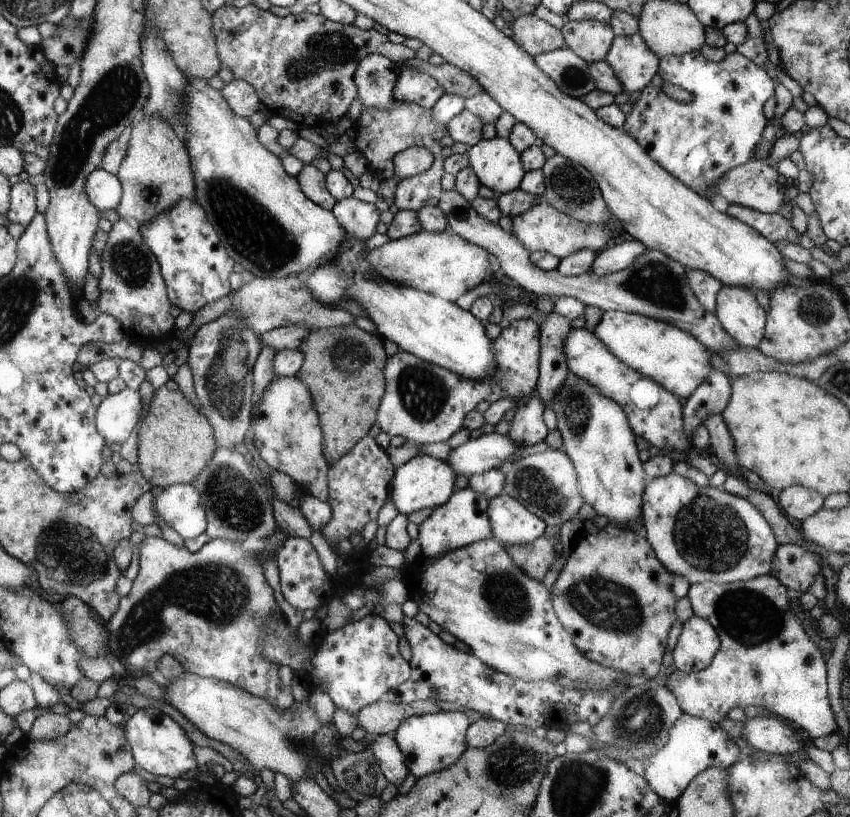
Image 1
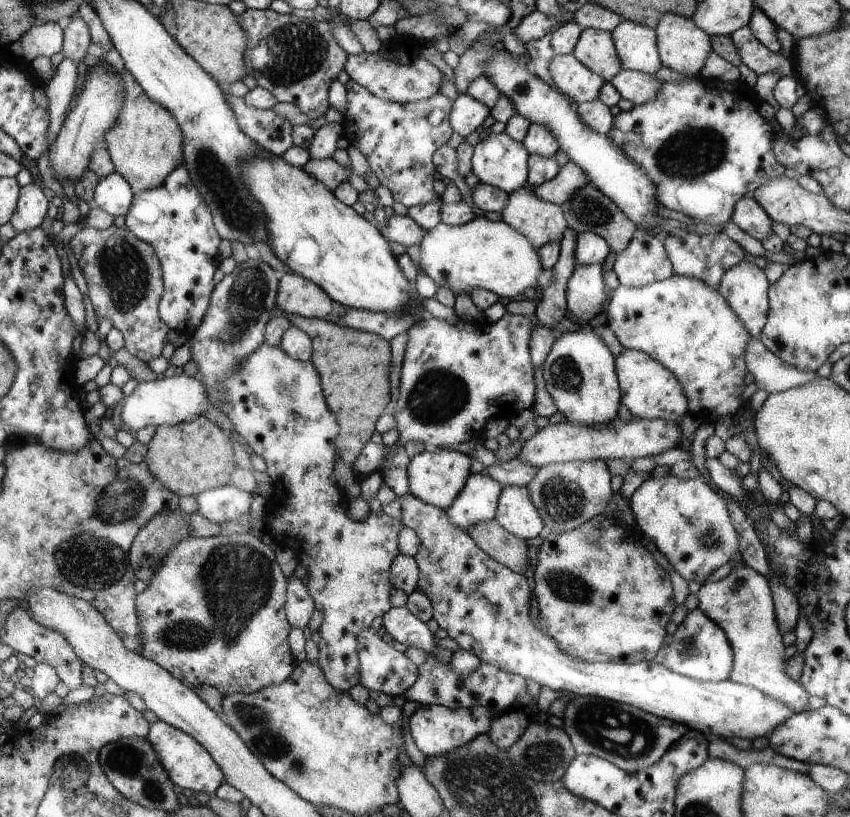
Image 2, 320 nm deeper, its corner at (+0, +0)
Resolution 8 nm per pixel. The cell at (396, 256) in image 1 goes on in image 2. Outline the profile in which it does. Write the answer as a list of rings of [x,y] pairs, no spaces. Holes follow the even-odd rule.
[[[477,217],[464,225],[439,223],[426,232],[419,247],[419,270],[431,278],[437,288],[446,286],[455,296],[470,295],[482,288],[496,293],[501,301],[511,302],[523,298],[528,288],[540,289],[538,278],[545,269],[540,250],[504,221],[491,222],[486,217]]]

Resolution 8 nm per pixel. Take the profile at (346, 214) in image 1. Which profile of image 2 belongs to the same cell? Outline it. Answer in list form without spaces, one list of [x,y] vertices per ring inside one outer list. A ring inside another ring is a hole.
[[[407,216],[387,217],[386,226],[382,228],[390,243],[396,242],[402,246],[419,246],[425,240],[427,230]]]

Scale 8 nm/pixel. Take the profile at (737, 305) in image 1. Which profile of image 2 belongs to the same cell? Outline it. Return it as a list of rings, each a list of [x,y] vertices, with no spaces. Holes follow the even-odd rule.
[[[746,260],[730,268],[719,283],[722,300],[726,300],[726,306],[730,306],[751,337],[760,335],[766,325],[769,287],[765,272]]]

